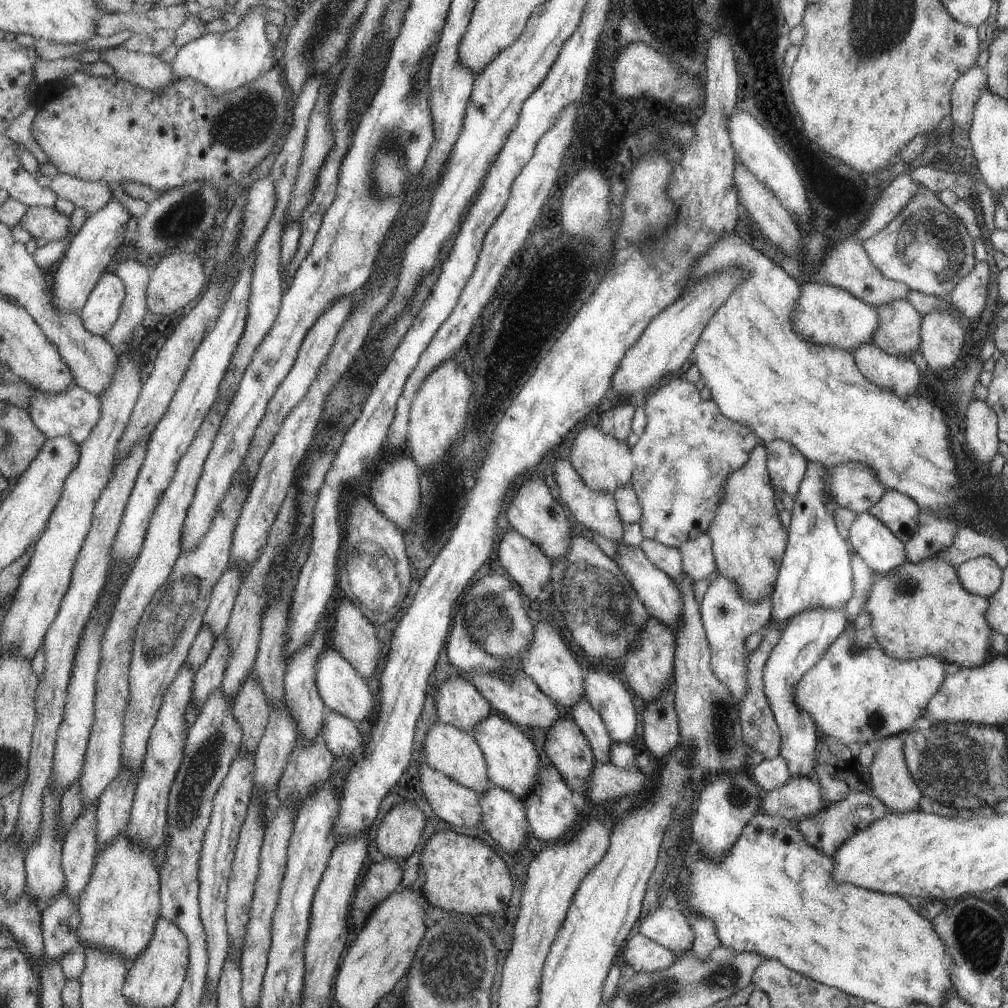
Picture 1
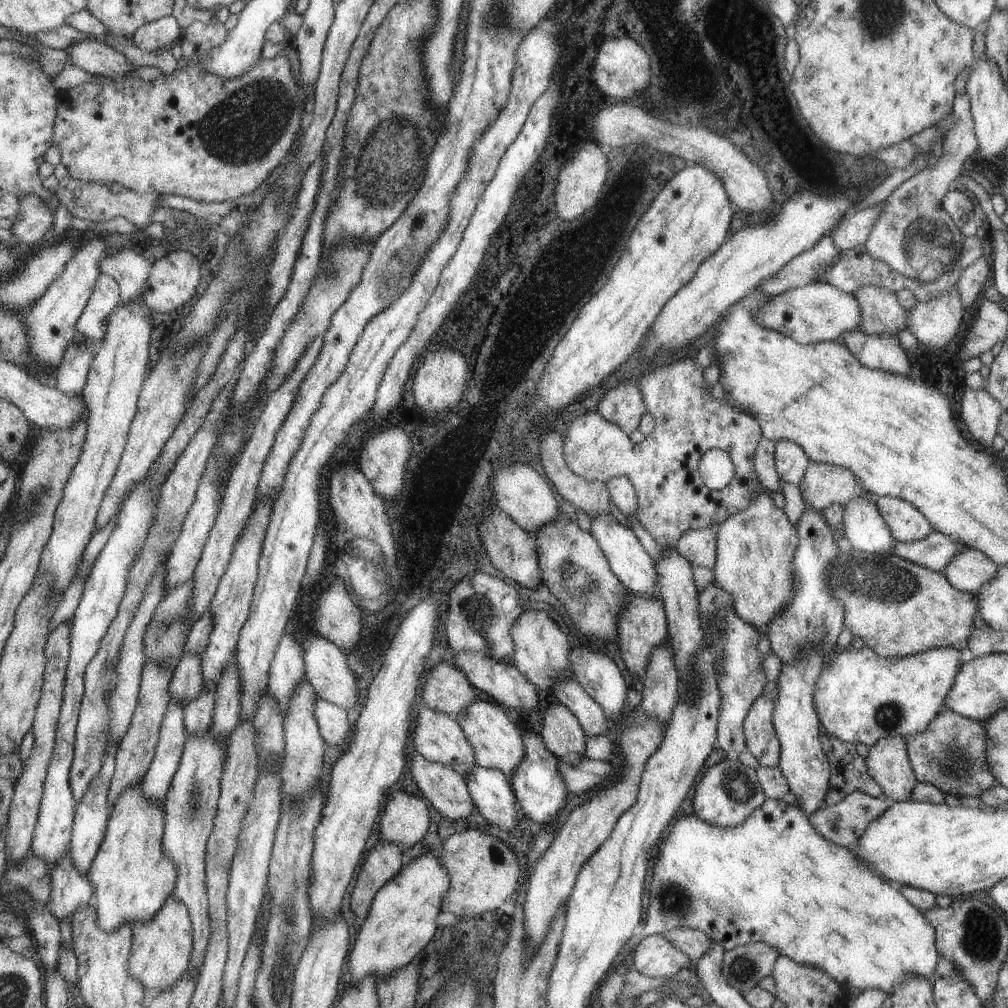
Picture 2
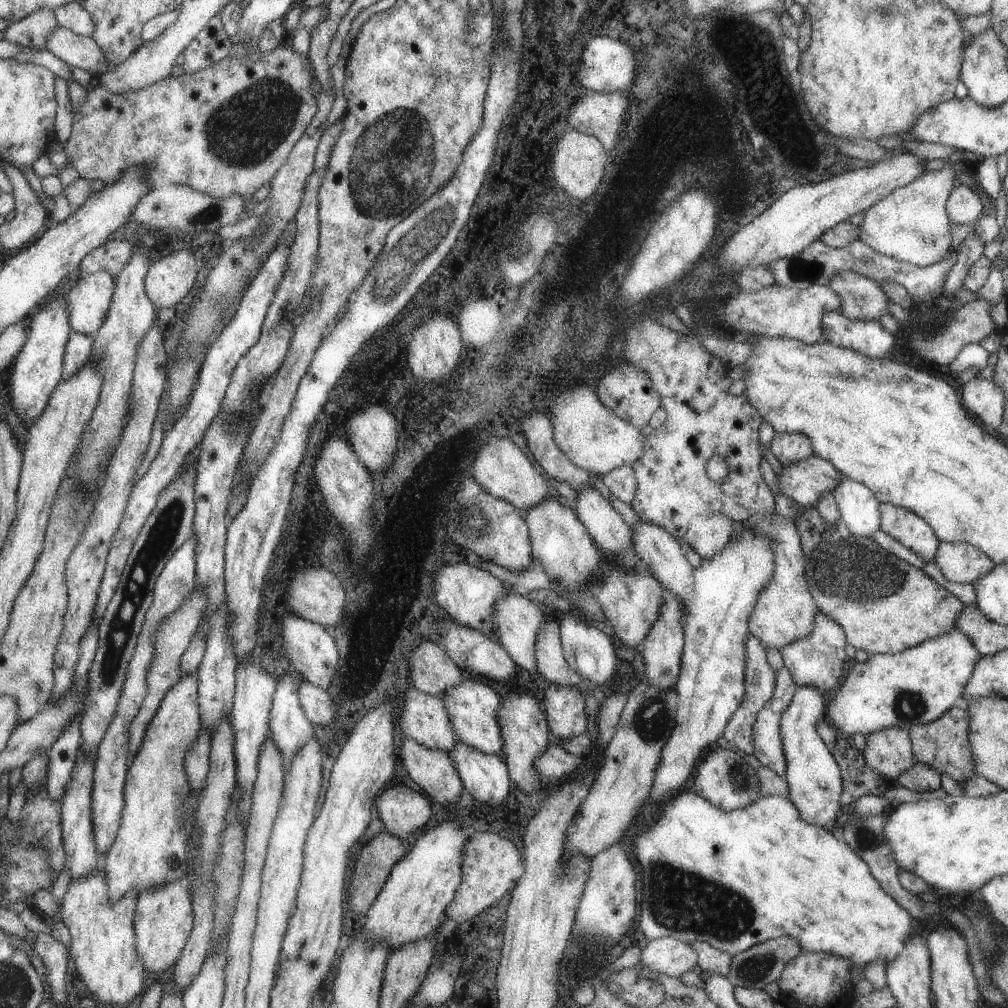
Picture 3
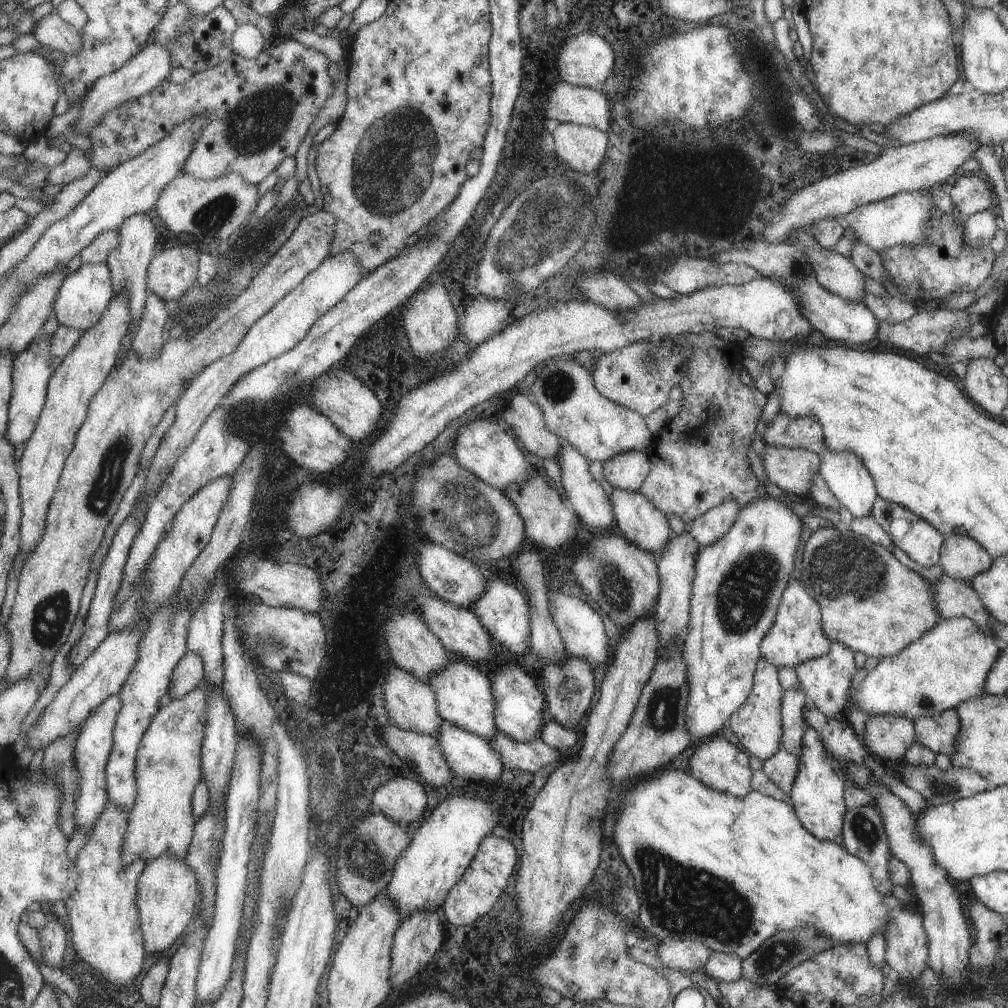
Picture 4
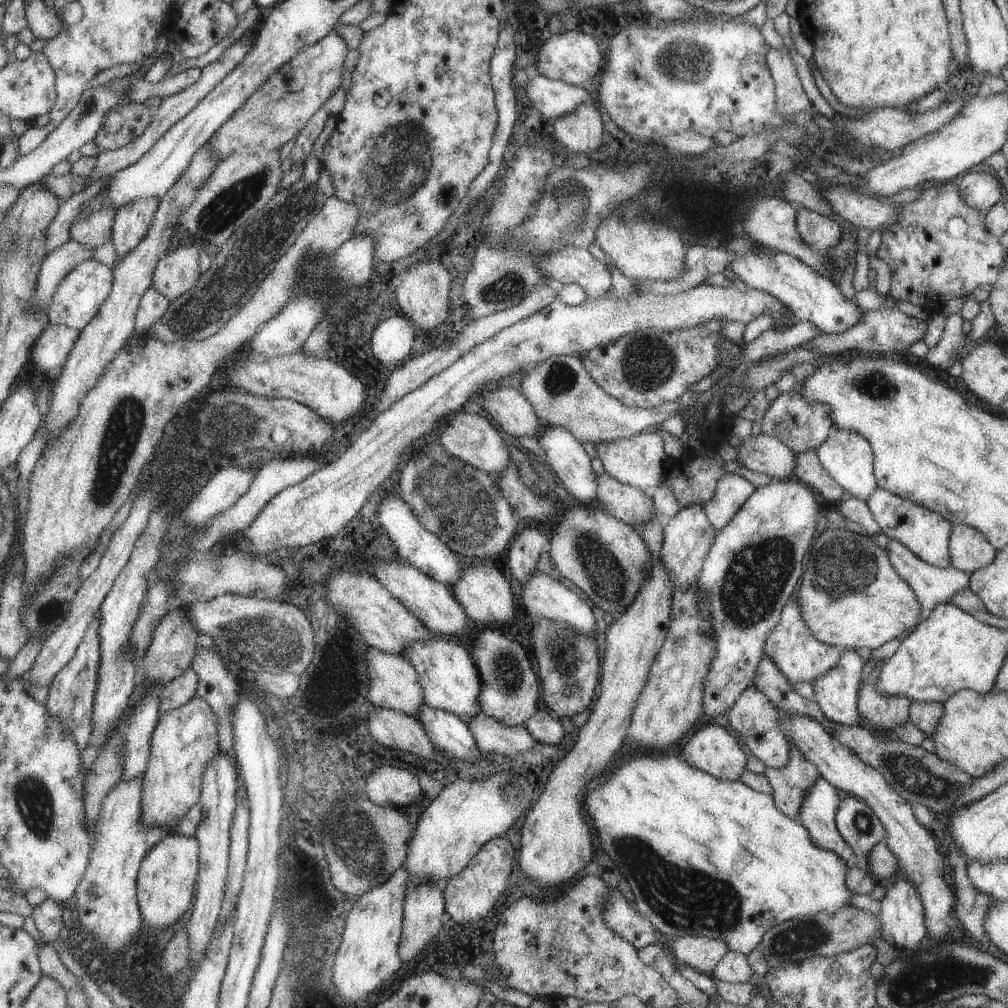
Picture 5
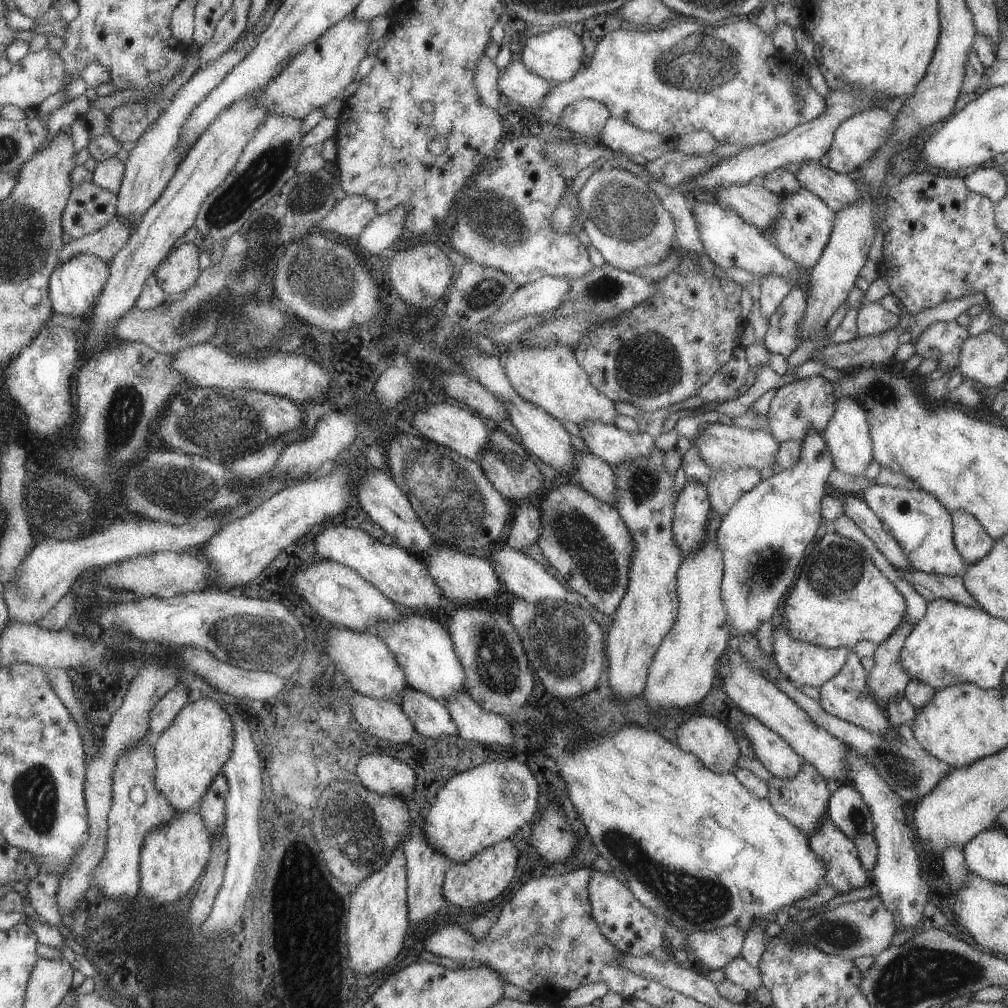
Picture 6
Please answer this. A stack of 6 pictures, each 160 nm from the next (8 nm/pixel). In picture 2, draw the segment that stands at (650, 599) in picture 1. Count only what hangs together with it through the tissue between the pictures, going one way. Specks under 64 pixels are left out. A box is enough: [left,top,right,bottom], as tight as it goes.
[589,513,659,598]

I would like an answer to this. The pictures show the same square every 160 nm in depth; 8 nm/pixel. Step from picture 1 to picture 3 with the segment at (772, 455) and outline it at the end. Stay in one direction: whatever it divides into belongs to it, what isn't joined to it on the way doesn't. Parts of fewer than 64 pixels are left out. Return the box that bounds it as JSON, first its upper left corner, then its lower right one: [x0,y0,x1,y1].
[768,433,813,467]

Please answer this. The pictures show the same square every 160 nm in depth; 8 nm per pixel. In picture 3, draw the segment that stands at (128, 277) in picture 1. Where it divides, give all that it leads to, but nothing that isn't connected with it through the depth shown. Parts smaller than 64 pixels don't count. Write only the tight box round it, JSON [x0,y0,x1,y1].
[79,239,135,276]

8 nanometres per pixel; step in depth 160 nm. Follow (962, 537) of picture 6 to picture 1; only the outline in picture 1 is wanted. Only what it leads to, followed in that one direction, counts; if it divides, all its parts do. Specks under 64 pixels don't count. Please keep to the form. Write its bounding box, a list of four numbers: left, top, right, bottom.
[954,556,1002,597]

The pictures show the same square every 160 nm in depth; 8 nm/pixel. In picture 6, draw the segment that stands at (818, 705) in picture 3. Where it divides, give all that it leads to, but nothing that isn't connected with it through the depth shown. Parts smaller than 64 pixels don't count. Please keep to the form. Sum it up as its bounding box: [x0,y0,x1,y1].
[808,814,867,894]

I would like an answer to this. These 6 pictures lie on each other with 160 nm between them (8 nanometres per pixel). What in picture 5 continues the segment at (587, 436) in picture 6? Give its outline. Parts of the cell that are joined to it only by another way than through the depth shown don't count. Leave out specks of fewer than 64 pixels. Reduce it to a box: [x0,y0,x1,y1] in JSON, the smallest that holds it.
[595,430,666,492]

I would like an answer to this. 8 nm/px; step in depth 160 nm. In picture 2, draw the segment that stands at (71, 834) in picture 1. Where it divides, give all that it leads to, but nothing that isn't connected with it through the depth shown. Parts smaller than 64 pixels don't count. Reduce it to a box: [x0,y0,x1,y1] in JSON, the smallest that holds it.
[70,743,119,875]

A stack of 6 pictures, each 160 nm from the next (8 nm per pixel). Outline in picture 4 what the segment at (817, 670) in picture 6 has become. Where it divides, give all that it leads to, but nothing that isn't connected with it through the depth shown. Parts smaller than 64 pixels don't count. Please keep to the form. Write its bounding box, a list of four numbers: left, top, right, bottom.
[761,580,831,668]

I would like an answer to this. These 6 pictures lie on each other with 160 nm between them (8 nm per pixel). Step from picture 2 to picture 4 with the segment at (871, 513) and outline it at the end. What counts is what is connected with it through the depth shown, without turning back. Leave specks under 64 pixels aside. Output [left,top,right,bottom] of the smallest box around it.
[817,446,878,517]

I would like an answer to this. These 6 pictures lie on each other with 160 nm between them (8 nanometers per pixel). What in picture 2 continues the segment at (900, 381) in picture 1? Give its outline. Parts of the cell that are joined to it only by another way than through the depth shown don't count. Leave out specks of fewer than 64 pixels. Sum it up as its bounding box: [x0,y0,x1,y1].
[839,328,909,376]

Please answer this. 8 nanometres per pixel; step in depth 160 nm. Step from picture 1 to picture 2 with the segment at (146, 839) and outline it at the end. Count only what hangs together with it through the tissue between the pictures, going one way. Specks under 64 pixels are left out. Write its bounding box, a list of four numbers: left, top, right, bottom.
[142,701,189,804]

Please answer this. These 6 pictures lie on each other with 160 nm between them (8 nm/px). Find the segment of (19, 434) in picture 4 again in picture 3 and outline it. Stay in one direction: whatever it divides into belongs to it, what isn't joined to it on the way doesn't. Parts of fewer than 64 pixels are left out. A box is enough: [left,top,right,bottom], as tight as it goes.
[10,294,73,422]

